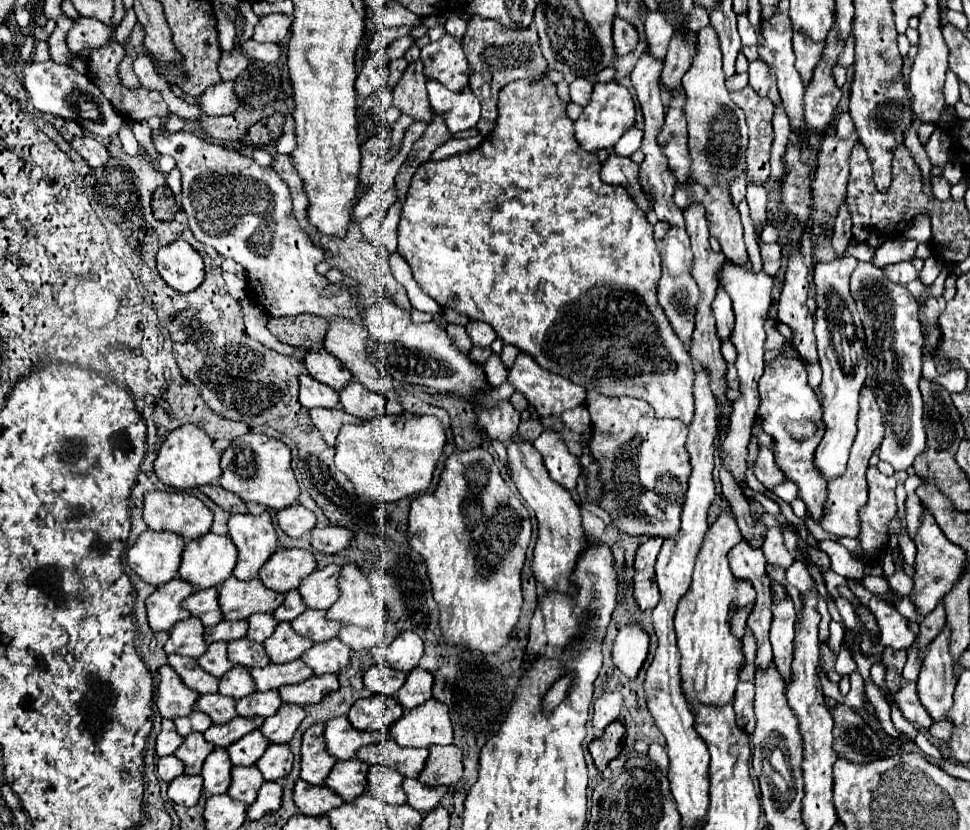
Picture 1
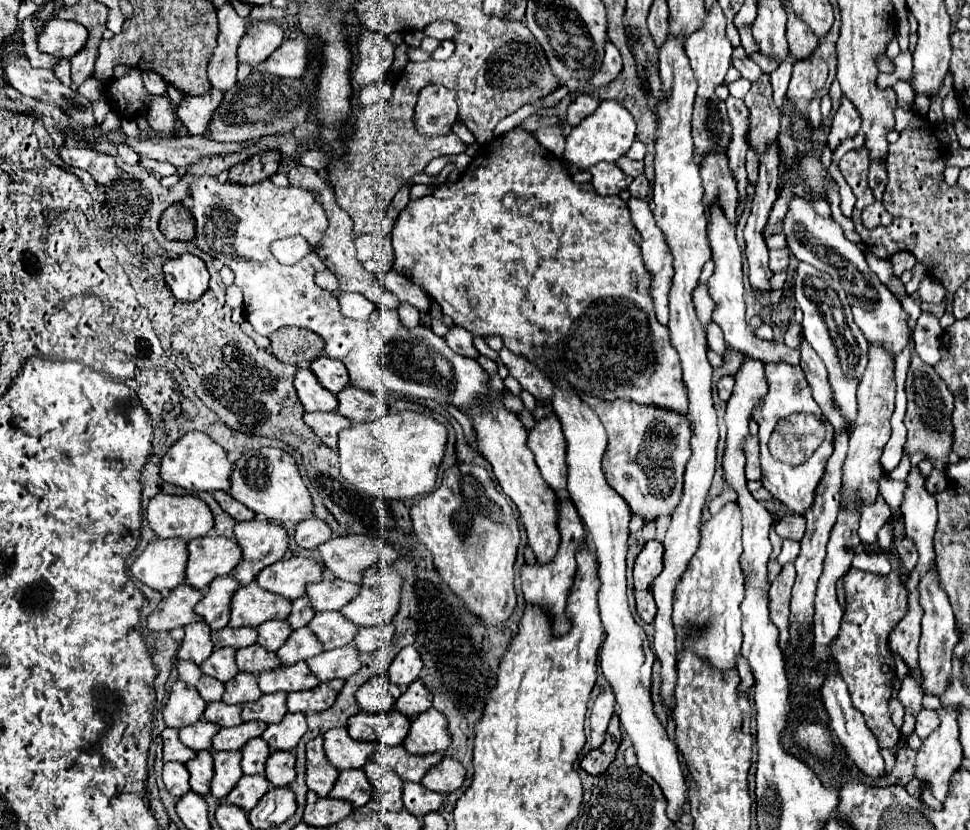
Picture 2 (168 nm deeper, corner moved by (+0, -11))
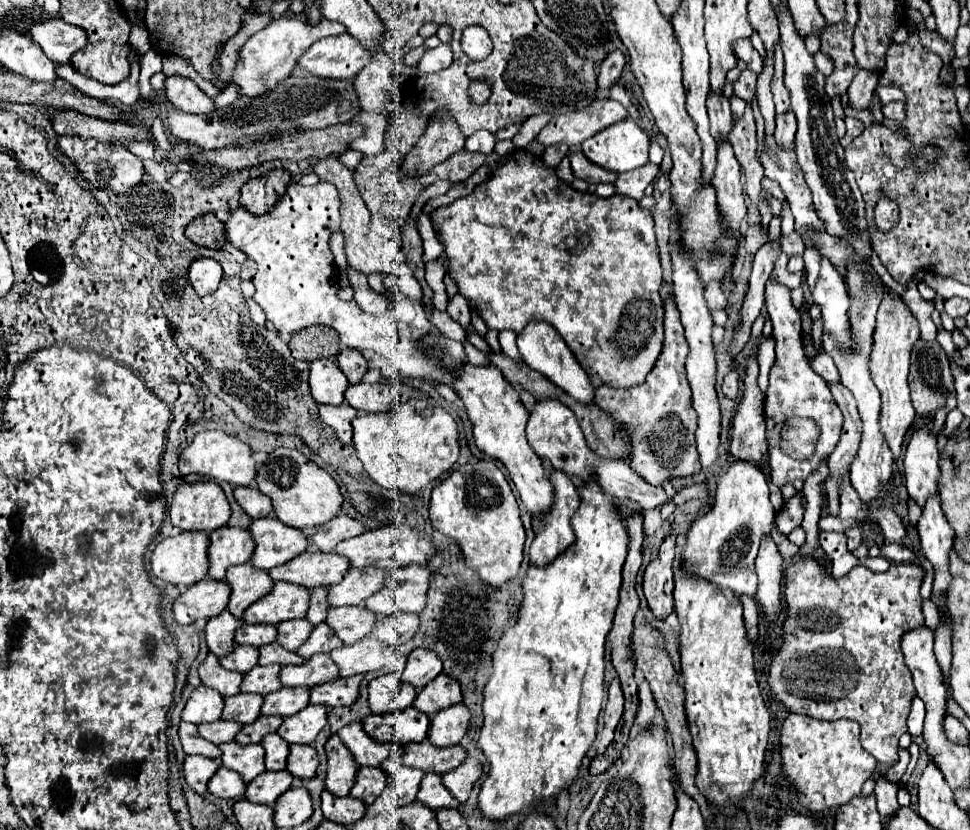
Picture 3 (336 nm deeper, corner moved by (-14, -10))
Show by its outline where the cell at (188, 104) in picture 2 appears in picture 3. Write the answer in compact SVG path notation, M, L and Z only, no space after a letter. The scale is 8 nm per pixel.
M171 75L165 79L165 95L177 109L187 113L205 115L215 109L213 101L191 79L181 75Z

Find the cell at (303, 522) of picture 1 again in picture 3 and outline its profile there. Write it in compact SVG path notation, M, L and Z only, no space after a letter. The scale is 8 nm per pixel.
M337 515L331 523L317 529L313 541L319 547L319 551L333 551L337 543L357 537L363 531L365 527L357 519L351 519L349 515Z

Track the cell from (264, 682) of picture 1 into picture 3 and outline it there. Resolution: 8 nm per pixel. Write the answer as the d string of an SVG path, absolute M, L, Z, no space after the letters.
M319 653L319 655L313 655L311 659L307 659L303 665L283 667L279 677L285 687L297 687L297 685L315 687L315 685L337 679L339 669L327 653Z

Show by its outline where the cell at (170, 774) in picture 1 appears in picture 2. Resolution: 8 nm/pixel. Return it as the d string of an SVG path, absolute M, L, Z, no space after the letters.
M167 762L163 766L163 782L165 782L165 788L173 796L177 796L177 798L191 790L191 786L189 786L189 772L179 762Z

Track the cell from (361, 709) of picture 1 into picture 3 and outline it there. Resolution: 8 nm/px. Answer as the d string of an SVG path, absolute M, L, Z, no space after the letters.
M413 707L391 715L369 715L363 725L367 735L379 743L419 743L429 733L429 717Z

